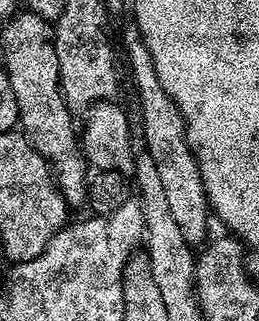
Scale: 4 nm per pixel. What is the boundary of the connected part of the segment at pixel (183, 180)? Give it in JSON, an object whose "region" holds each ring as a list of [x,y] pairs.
{"region":[[[129,27],[125,33],[123,55],[133,64],[133,81],[137,84],[137,93],[141,99],[141,133],[145,136],[143,149],[151,155],[155,168],[159,170],[171,216],[189,245],[204,246],[210,236],[211,210],[197,160],[185,138],[183,115],[171,95],[163,91],[163,83],[159,83],[159,75],[155,75],[155,63],[151,63],[151,51],[147,51],[147,43],[143,43],[141,32],[135,27]]]}

